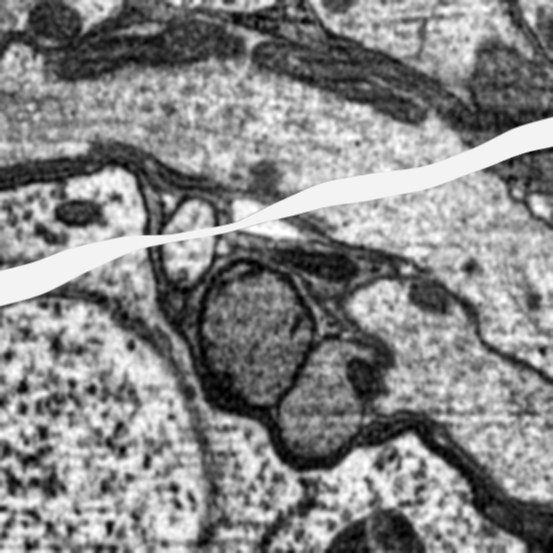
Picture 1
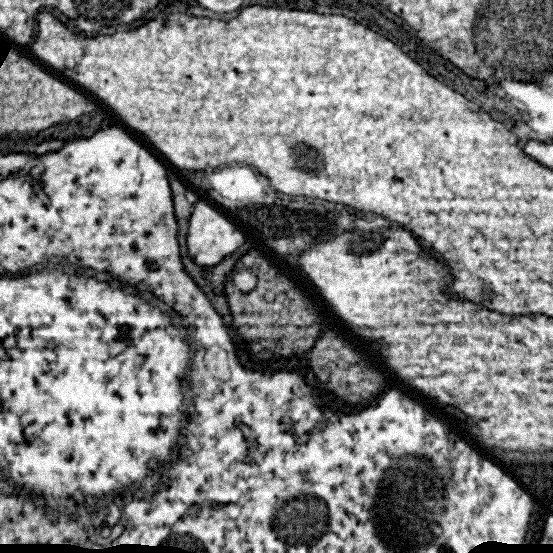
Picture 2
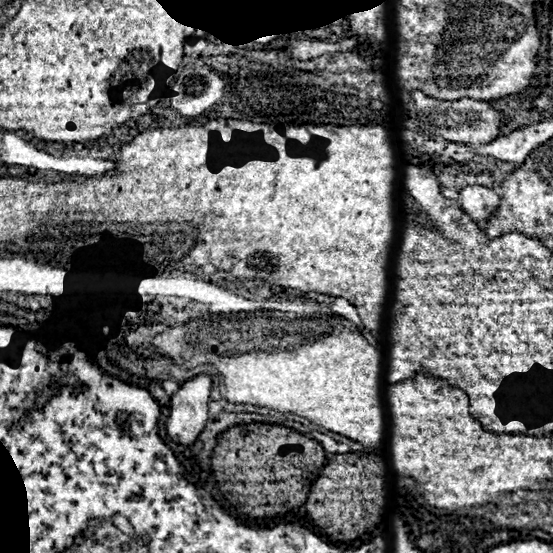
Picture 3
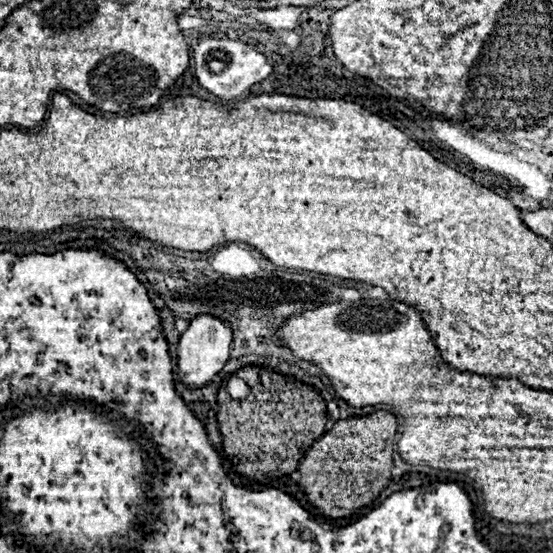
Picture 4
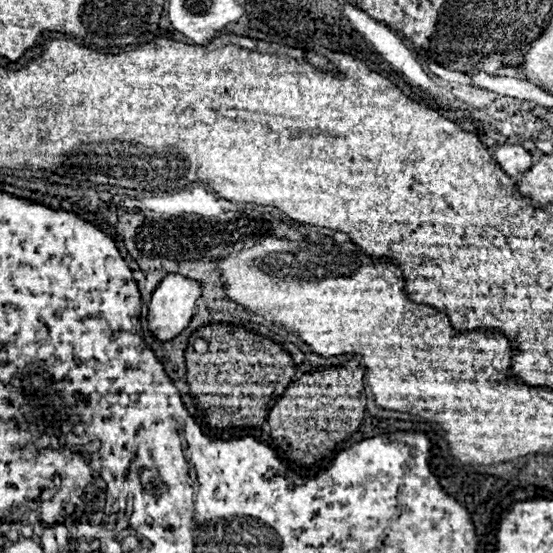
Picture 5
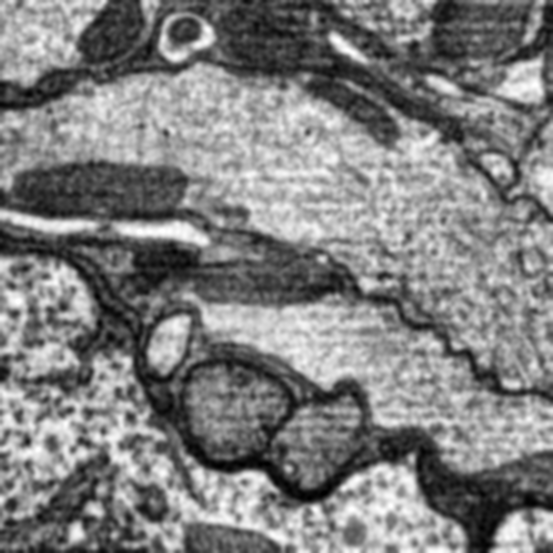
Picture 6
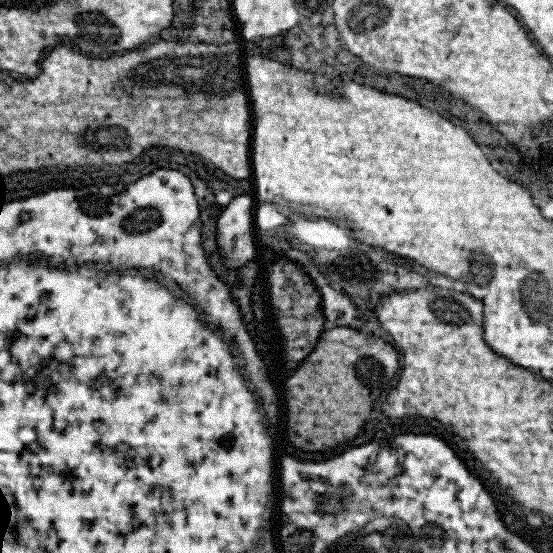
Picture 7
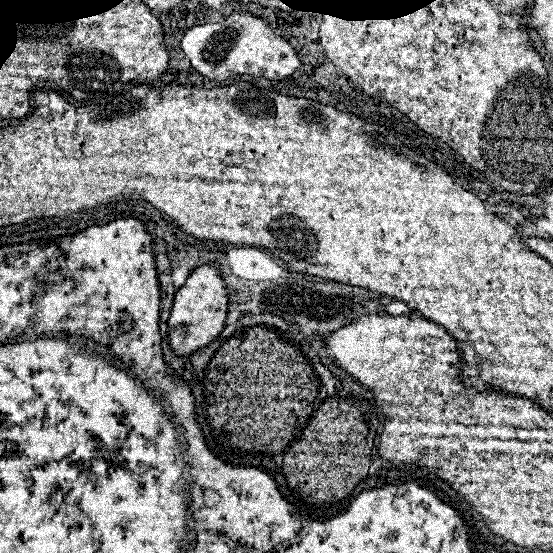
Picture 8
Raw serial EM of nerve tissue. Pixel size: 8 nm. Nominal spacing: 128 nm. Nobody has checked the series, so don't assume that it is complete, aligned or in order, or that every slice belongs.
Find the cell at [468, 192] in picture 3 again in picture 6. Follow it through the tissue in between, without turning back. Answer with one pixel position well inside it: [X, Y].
[503, 171]

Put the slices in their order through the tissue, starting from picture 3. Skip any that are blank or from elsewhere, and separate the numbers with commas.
3, 6, 5, 4, 2, 8, 1, 7

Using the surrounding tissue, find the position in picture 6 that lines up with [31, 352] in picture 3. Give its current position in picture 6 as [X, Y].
[9, 297]

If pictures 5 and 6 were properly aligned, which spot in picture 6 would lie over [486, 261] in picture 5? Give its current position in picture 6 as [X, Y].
[484, 272]

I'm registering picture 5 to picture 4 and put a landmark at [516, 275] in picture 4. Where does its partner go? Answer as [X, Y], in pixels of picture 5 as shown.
[493, 217]

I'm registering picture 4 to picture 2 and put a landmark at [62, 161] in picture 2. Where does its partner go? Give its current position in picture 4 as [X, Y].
[60, 259]

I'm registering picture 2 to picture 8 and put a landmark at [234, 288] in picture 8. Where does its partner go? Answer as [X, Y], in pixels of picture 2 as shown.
[238, 206]

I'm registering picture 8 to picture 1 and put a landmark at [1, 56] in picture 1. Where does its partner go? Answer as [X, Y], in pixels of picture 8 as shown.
[30, 100]

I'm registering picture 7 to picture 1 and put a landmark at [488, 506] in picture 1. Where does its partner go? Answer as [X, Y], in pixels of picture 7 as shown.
[492, 517]

